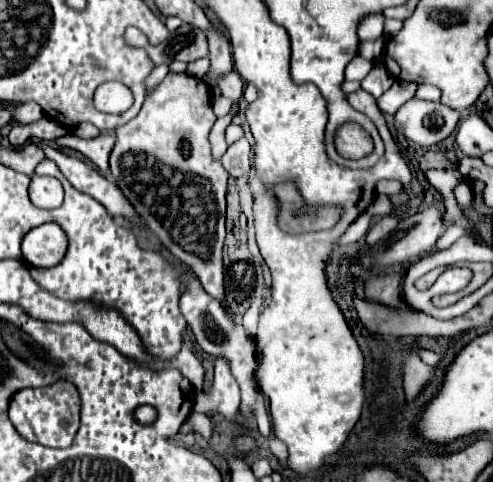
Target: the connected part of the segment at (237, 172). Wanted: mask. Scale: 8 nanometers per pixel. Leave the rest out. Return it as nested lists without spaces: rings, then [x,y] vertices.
[[[246,136],[228,146],[222,156],[222,166],[232,178],[240,178],[252,170],[252,146]]]

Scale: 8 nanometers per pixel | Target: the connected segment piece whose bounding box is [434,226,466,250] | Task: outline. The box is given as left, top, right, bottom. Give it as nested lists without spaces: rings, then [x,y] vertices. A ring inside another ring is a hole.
[[[448,226],[448,230],[438,238],[438,242],[436,242],[436,250],[446,250],[450,244],[454,244],[460,236],[464,236],[466,232],[464,232],[464,228],[460,228],[460,226]]]

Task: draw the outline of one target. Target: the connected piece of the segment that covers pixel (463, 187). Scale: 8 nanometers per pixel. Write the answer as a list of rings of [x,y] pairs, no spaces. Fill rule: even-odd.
[[[458,182],[454,186],[454,196],[456,196],[456,200],[458,200],[460,206],[464,206],[464,208],[472,206],[472,192],[470,192],[468,182]]]

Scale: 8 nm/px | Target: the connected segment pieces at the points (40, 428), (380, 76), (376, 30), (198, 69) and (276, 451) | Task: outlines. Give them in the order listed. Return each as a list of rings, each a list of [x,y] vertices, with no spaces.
[[[58,380],[44,388],[24,388],[16,392],[10,402],[10,420],[18,432],[46,436],[46,444],[50,448],[68,448],[80,426],[80,394],[68,380]]]
[[[374,64],[374,68],[368,72],[368,76],[360,82],[362,88],[366,92],[370,92],[374,98],[380,98],[390,86],[392,86],[394,78],[390,76],[390,72],[384,68],[384,64]]]
[[[376,14],[376,16],[368,16],[360,22],[358,28],[358,36],[362,42],[366,40],[376,40],[378,36],[382,36],[382,28],[384,28],[384,16]]]
[[[200,58],[196,62],[190,62],[186,68],[186,74],[194,76],[194,78],[202,78],[208,72],[208,58]]]
[[[272,438],[269,445],[271,452],[280,461],[280,463],[283,465],[286,464],[288,459],[287,446],[277,438]]]

